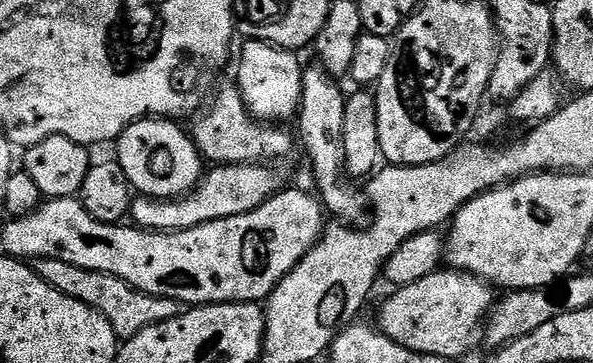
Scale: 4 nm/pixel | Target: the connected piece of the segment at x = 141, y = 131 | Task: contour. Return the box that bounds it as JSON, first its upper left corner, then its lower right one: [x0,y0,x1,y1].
[115,115,203,199]

